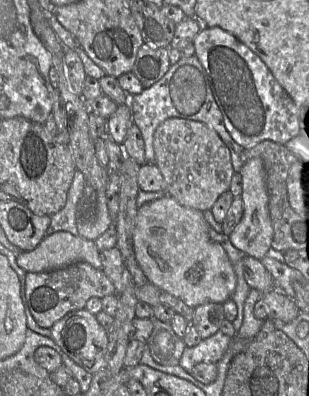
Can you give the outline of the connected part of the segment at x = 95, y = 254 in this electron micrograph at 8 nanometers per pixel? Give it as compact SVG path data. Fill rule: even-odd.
M59 231L44 237L41 243L30 252L20 252L17 264L26 272L48 272L67 267L76 262L86 262L96 269L102 269L99 250L94 241L70 232Z

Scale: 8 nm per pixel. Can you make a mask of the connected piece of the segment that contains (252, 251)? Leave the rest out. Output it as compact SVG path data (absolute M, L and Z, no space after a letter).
M251 158L247 160L240 173L242 176L241 197L243 200L243 216L235 230L229 236L229 240L235 248L244 252L247 256L261 261L267 257L274 235L269 214L266 170L263 160L261 158Z

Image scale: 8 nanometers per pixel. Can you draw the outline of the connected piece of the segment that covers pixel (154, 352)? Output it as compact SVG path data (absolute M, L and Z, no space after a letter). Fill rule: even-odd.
M152 318L153 331L147 340L153 360L163 366L179 365L186 345L180 337L176 335L170 323L164 323Z

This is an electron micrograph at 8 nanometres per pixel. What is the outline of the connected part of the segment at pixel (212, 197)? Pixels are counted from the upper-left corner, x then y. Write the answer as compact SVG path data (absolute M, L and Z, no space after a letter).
M169 118L155 130L153 145L155 164L166 182L166 195L173 197L180 205L208 211L229 190L235 173L230 151L219 135L206 124Z

